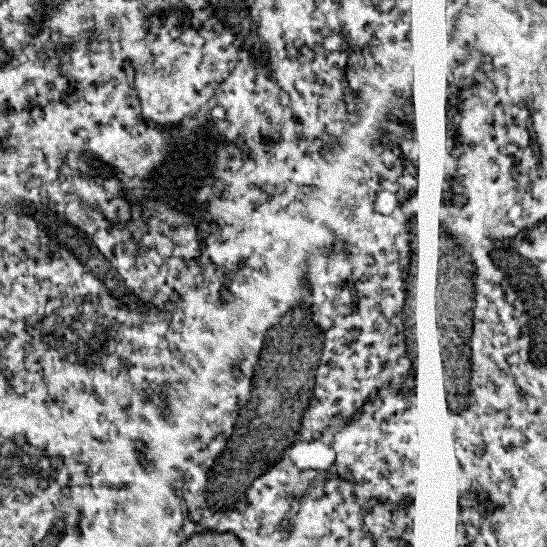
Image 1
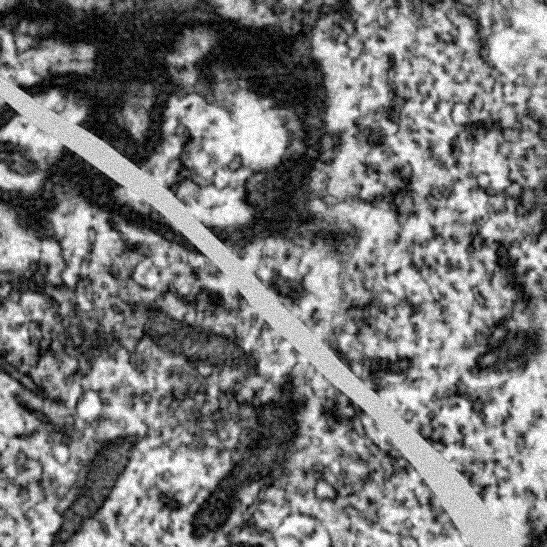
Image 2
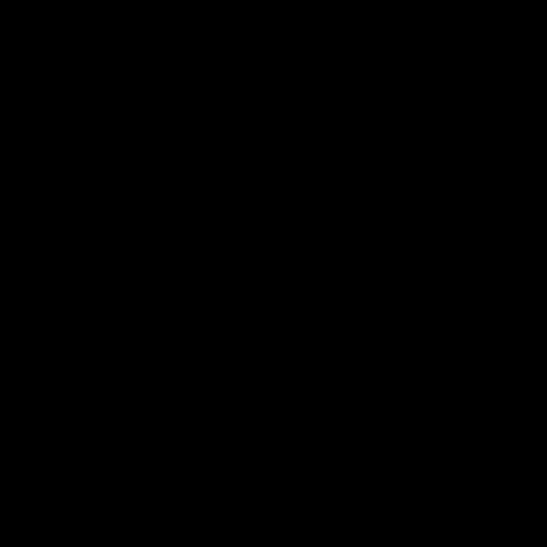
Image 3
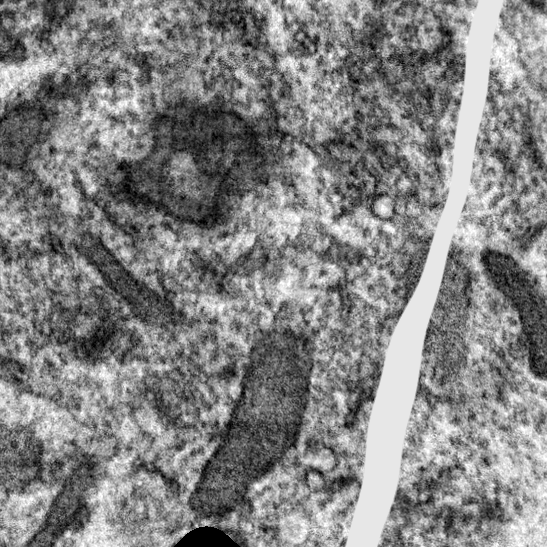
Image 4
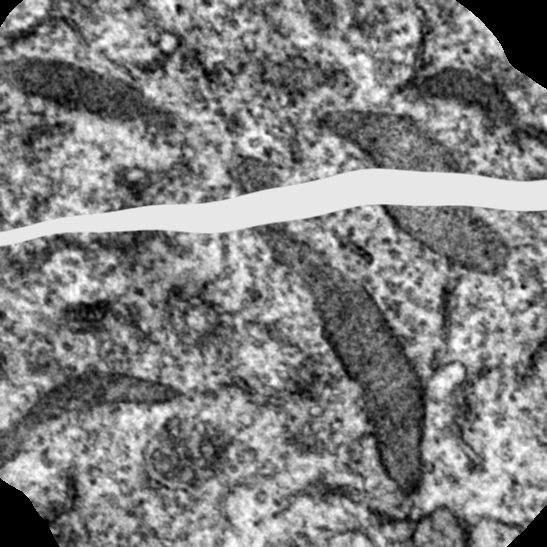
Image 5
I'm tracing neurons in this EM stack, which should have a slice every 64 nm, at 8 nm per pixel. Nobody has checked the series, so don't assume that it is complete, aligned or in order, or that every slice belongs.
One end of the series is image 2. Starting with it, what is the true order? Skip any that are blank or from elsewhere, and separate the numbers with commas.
2, 4, 1, 5

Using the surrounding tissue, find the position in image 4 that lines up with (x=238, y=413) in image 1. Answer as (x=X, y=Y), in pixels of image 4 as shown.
(x=231, y=414)

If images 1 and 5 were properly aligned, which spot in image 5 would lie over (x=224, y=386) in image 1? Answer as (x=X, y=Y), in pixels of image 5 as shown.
(x=333, y=400)

